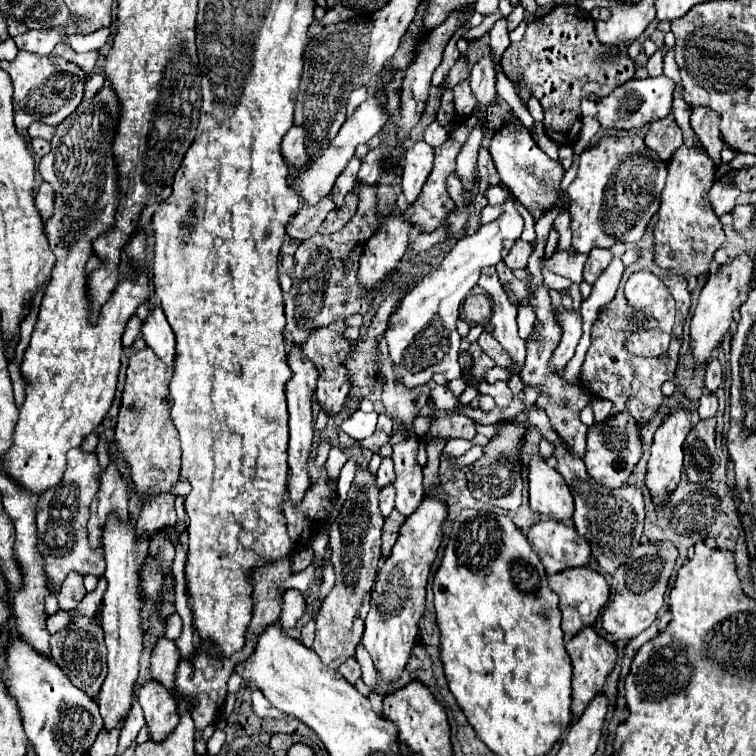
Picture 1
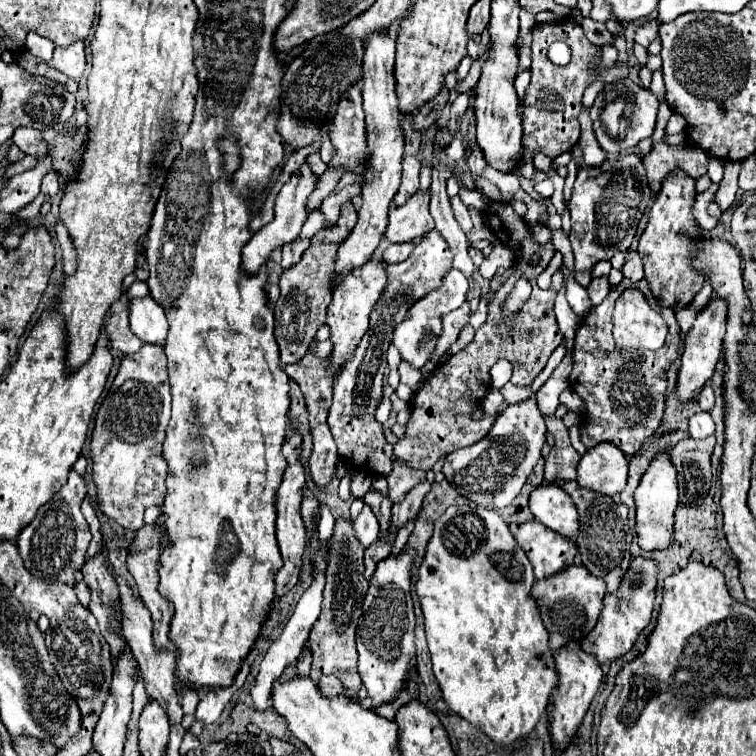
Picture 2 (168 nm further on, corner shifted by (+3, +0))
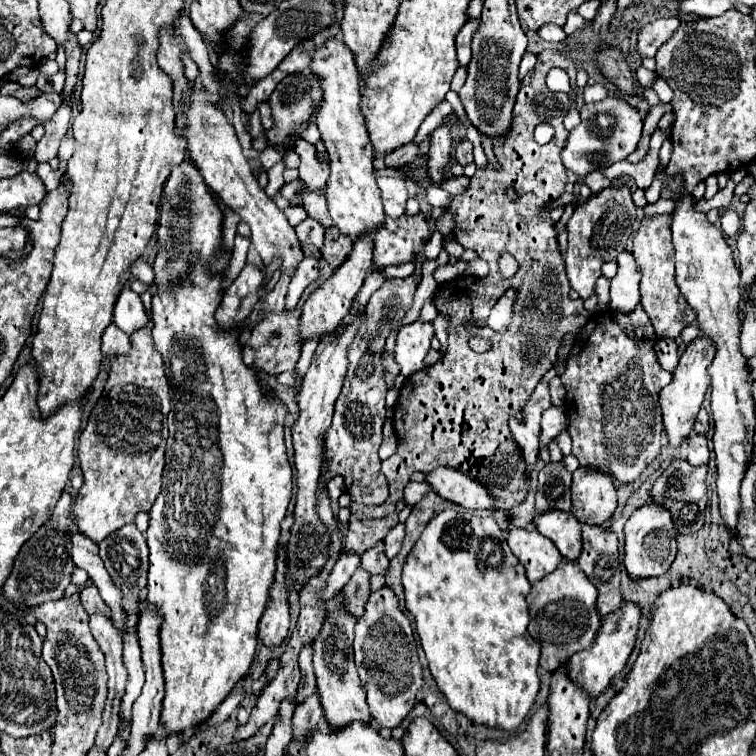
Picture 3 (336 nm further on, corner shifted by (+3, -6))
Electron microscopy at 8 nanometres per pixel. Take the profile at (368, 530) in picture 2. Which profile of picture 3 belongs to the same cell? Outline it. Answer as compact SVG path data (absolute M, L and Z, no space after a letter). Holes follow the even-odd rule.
M349 551L349 555L341 555L341 557L339 557L337 565L333 567L333 571L331 571L331 575L329 575L327 587L323 589L323 603L325 603L327 599L331 599L337 591L341 591L341 589L347 585L347 581L351 579L351 575L355 573L355 569L357 569L359 565L361 565L361 555L353 555L353 553Z

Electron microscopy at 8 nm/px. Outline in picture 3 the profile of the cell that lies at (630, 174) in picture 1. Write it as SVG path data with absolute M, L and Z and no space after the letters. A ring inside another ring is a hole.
M627 183L605 187L603 191L591 195L585 203L577 205L573 217L567 223L569 249L565 255L565 269L571 287L579 293L581 299L593 295L595 281L601 277L601 265L605 259L617 259L625 251L627 239L633 233L633 223L637 221L635 203L631 199L631 187Z

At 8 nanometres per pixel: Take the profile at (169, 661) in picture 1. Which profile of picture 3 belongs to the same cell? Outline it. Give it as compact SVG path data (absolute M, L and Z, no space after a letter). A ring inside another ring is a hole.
M73 531L73 563L89 573L95 587L99 589L103 601L111 609L111 621L119 631L125 631L125 611L121 611L121 587L113 587L113 579L109 579L105 565L99 557L99 545L95 545L91 539L85 539L79 531Z

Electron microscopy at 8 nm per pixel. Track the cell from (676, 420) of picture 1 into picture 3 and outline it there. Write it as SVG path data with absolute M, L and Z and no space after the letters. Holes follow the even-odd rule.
M649 499L625 523L625 561L623 563L627 573L633 579L663 575L671 567L677 553L675 537L677 537L677 531L673 531L673 519L669 511L661 507L661 503L653 503L653 499Z

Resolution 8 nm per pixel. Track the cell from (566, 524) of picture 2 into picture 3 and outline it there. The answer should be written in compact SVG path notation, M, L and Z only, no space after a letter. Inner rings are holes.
M543 511L535 519L537 531L549 537L563 557L577 559L581 553L581 523L567 511Z

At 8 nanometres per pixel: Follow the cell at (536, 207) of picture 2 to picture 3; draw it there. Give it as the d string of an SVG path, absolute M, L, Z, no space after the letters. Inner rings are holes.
M463 139L463 141L457 143L457 147L455 147L455 159L461 165L473 163L473 143L469 139Z

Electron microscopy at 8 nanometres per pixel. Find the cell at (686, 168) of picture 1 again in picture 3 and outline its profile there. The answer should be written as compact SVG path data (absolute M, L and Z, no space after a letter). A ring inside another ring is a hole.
M655 215L647 217L633 241L633 255L637 259L637 265L641 267L641 303L647 311L657 337L671 337L675 339L689 323L695 321L697 313L689 303L685 303L685 297L681 295L677 283L675 283L675 271L673 271L673 245L671 245L671 215Z

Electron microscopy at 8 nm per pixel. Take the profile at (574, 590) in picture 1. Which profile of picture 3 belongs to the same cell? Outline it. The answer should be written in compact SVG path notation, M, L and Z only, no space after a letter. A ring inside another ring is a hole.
M561 561L553 573L533 583L531 593L527 595L531 615L529 635L541 643L539 665L543 669L555 671L565 665L573 653L593 645L601 627L601 617L597 615L597 595L597 587L585 577L581 567L569 561Z

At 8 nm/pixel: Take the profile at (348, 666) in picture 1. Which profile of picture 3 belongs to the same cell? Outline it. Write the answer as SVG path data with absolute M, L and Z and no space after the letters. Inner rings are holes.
M313 693L309 699L305 699L305 703L299 703L295 709L295 717L293 717L293 737L295 739L303 739L303 735L319 723L319 719L323 717L323 707L319 701L319 695Z

